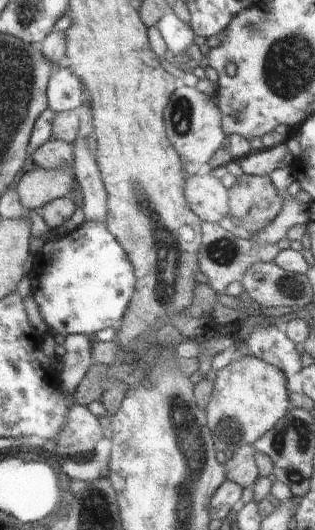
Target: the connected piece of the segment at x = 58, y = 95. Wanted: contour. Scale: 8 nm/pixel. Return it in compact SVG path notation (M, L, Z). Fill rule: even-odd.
M70 68L62 69L50 81L50 108L58 113L73 112L87 103L87 95L79 77Z

